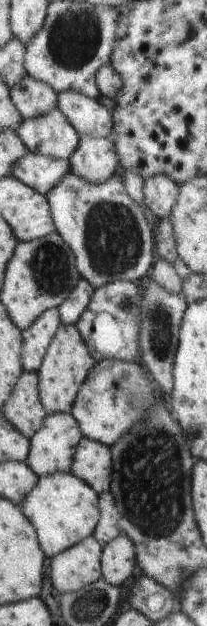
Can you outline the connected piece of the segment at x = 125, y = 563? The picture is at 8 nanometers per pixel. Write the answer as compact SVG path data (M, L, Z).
M121 533L102 549L101 575L110 585L124 586L136 567L135 544L127 534Z

